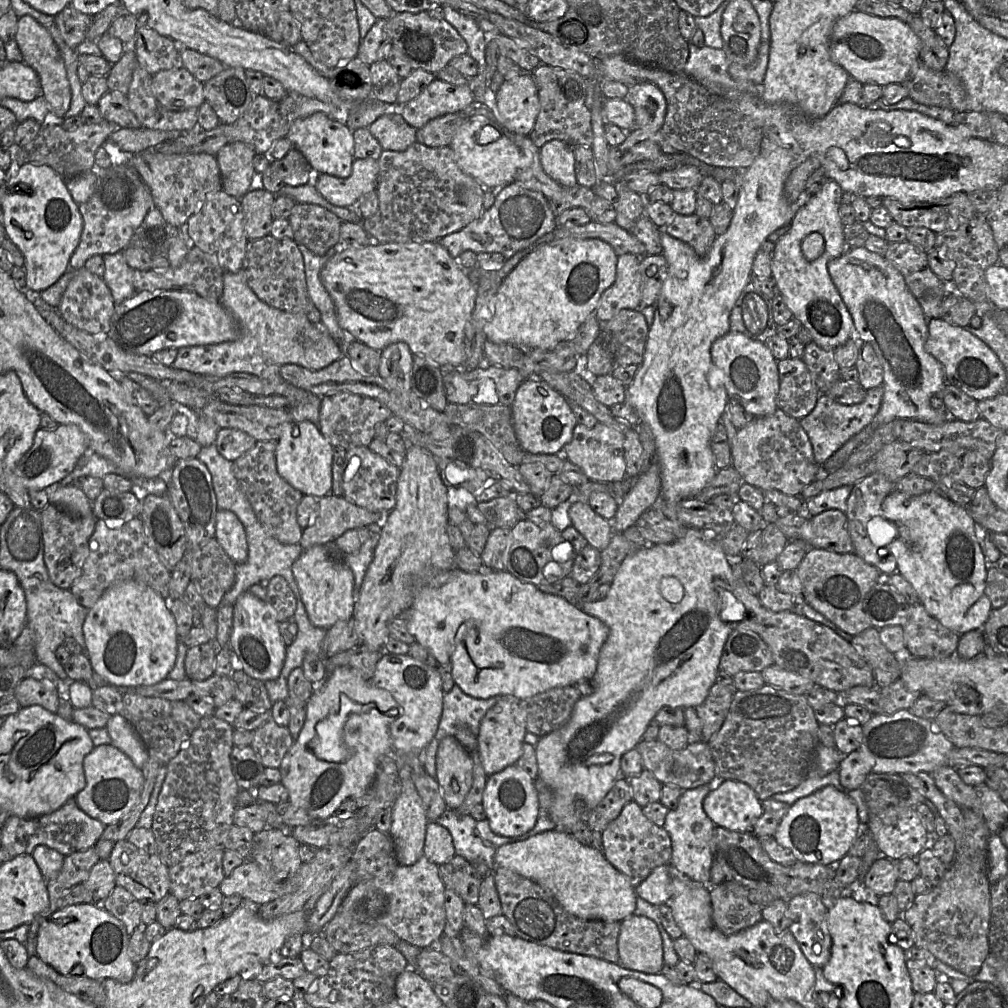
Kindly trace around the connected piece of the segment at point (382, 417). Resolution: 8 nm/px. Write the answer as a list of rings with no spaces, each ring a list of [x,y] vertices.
[[[348,392],[321,397],[318,427],[322,435],[334,446],[345,449],[368,447],[375,437],[375,427],[385,422],[392,412],[376,399]]]

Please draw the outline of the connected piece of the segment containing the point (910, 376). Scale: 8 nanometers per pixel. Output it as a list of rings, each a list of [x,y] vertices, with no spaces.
[[[855,247],[830,260],[828,271],[852,316],[856,338],[870,344],[877,354],[883,368],[884,389],[881,408],[871,424],[820,465],[827,472],[834,472],[883,424],[900,418],[941,424],[949,419],[949,415],[939,398],[939,393],[947,384],[945,372],[937,359],[925,349],[928,319],[899,270],[885,257],[865,247]]]

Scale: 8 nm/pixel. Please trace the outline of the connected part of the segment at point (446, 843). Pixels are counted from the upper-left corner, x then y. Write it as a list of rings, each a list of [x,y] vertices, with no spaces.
[[[437,822],[427,824],[424,855],[437,865],[449,862],[456,855],[450,832]]]

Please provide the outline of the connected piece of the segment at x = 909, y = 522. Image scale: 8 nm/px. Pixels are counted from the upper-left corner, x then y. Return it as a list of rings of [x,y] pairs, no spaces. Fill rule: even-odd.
[[[893,490],[882,503],[882,518],[895,528],[895,537],[886,547],[897,560],[897,572],[912,585],[927,612],[959,635],[981,630],[992,610],[985,594],[988,563],[980,543],[981,530],[967,508],[936,491],[911,496]]]

